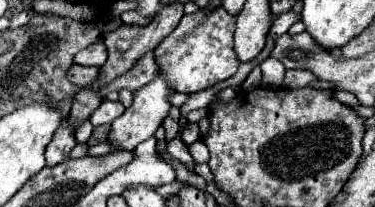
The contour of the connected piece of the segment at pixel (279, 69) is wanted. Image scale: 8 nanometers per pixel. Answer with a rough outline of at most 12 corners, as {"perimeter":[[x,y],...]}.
{"perimeter":[[273,56],[261,62],[263,86],[281,86],[285,66]]}

